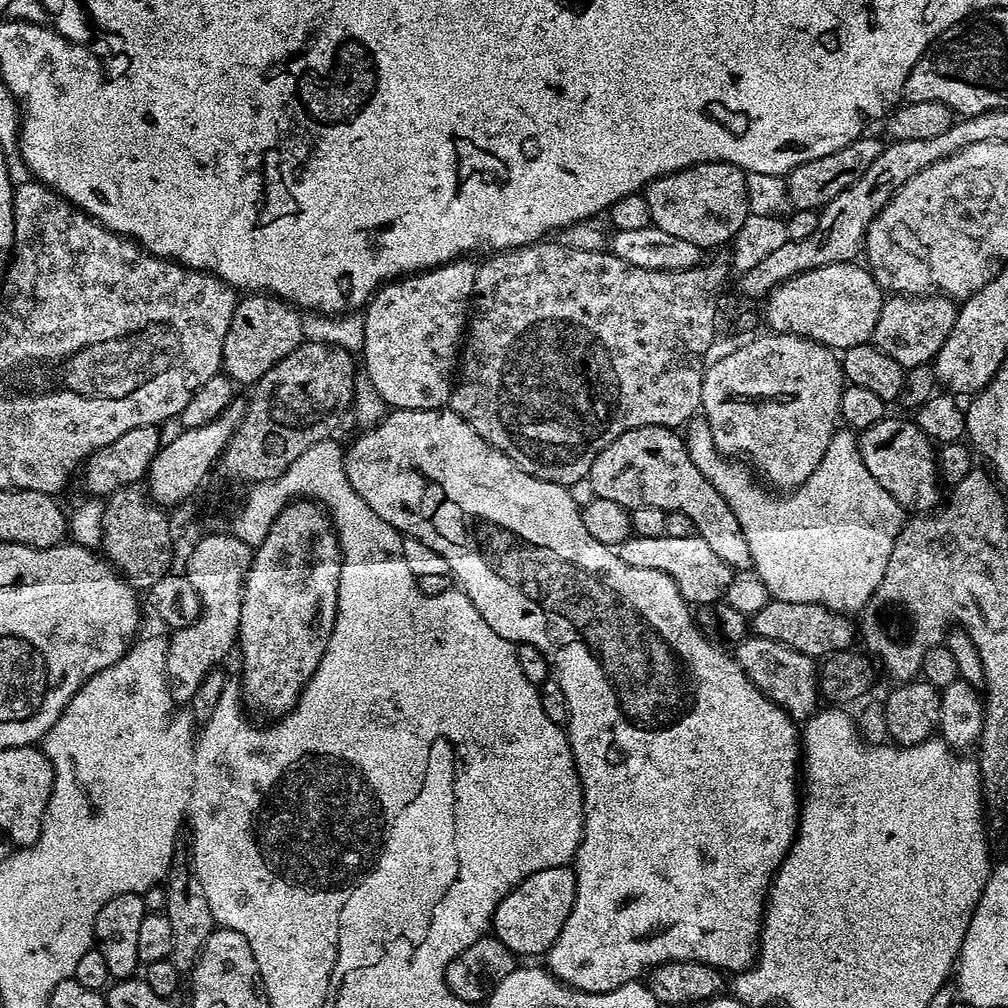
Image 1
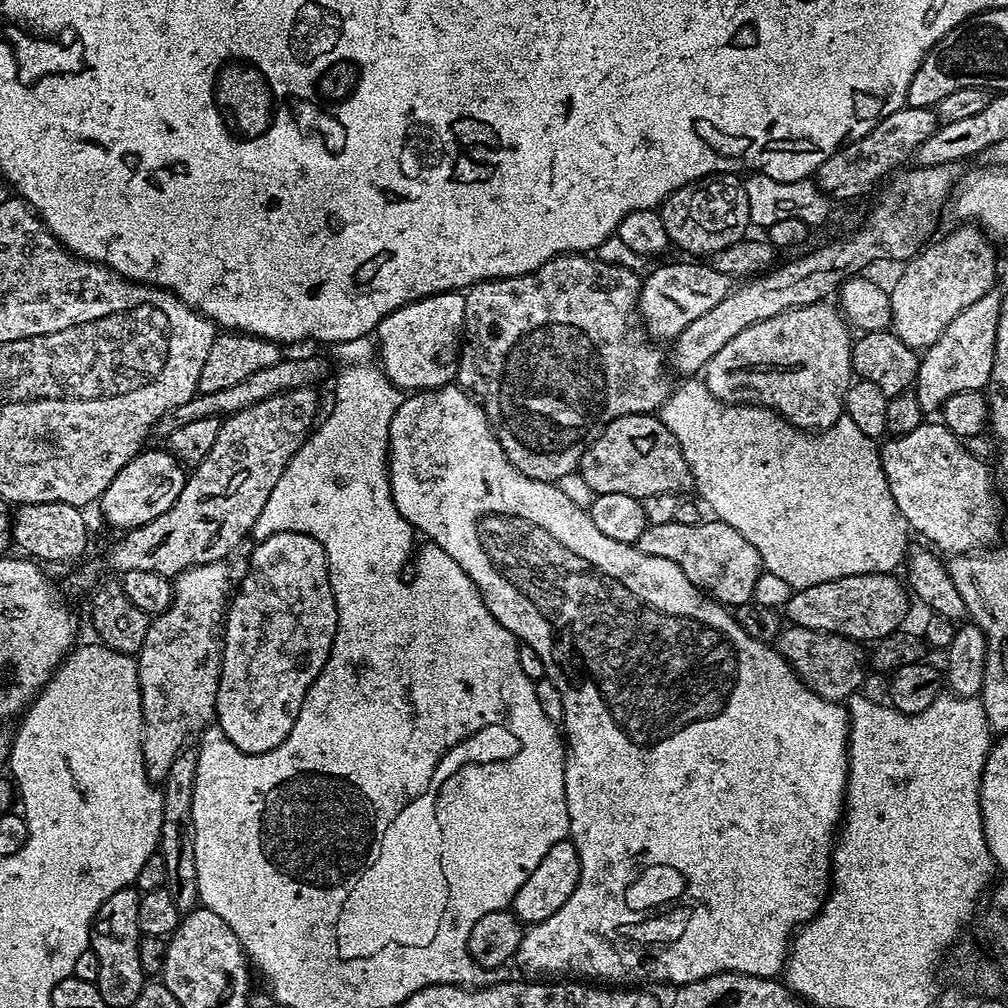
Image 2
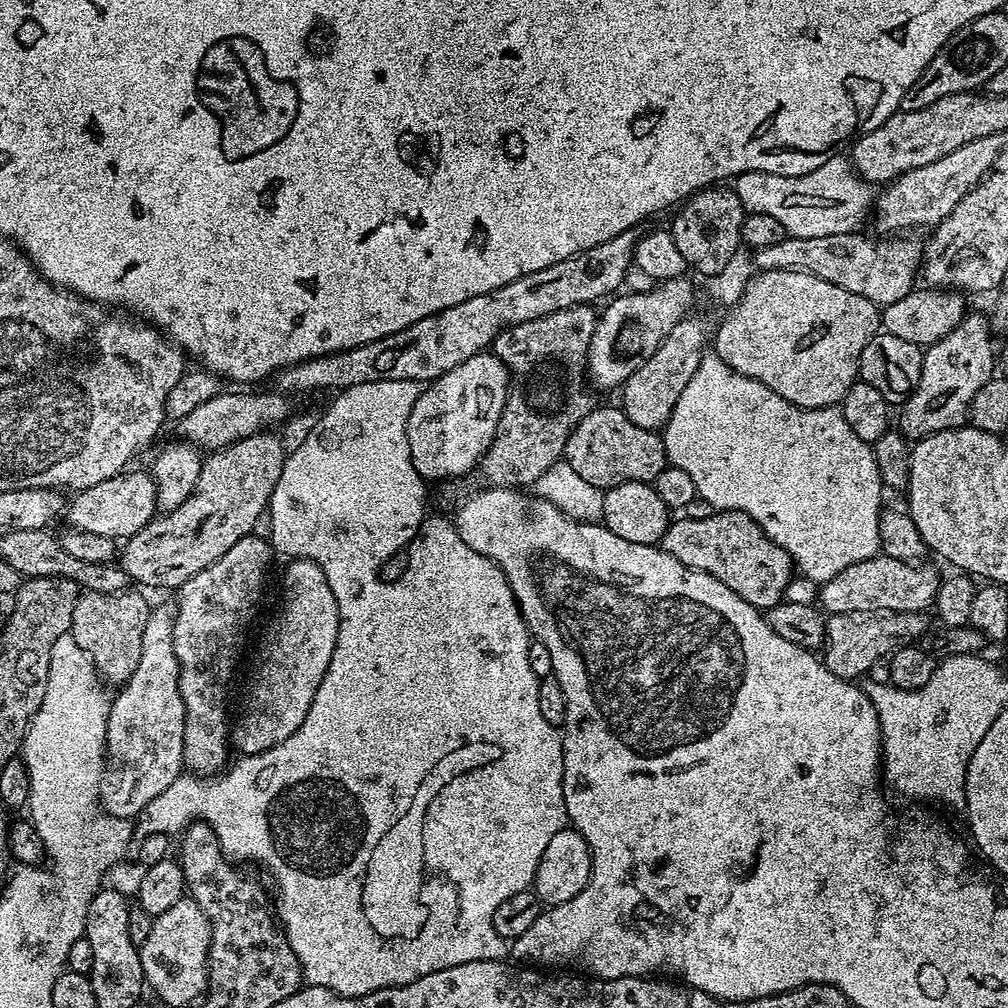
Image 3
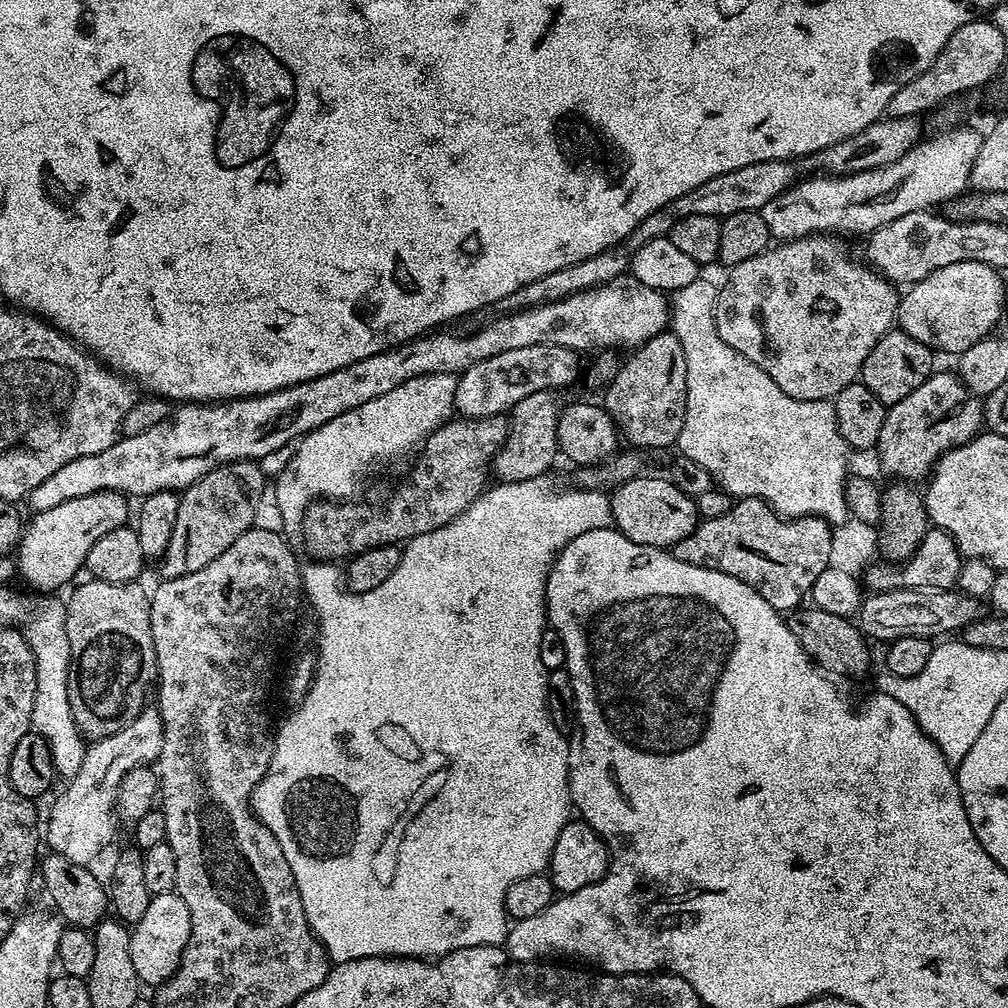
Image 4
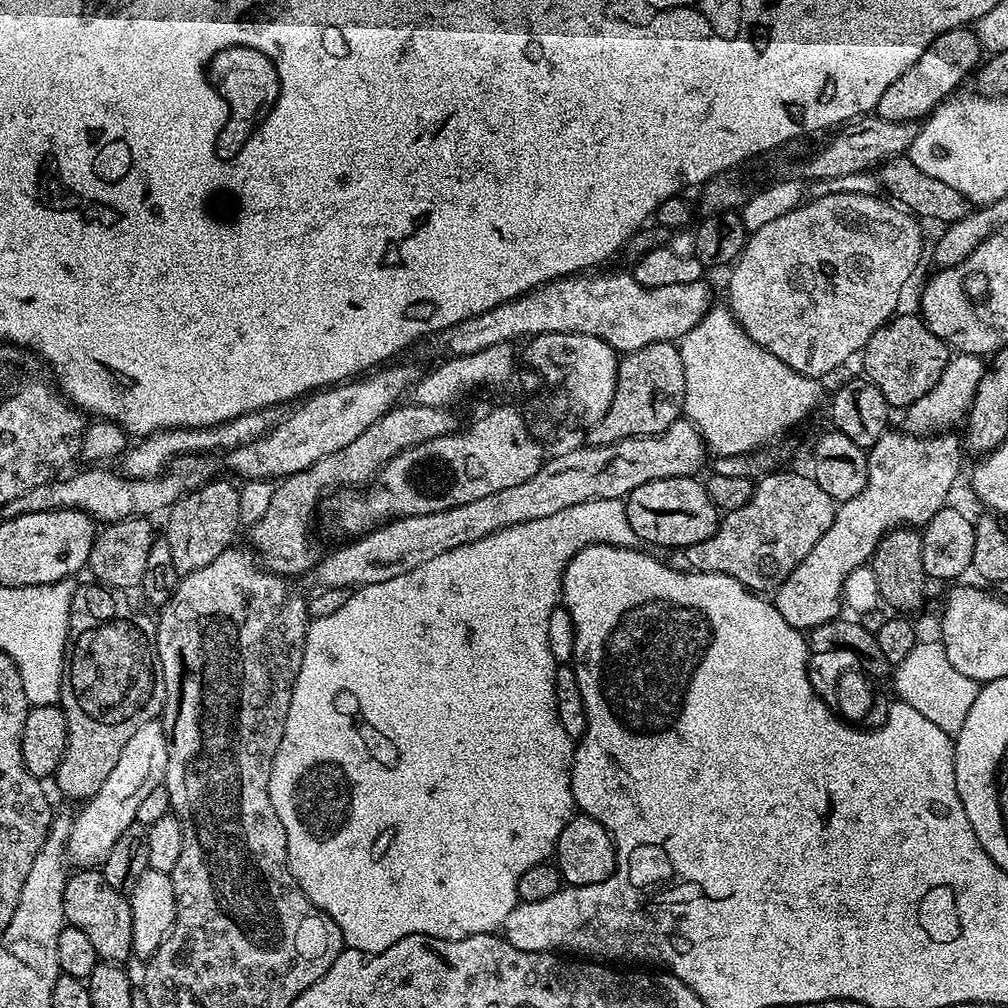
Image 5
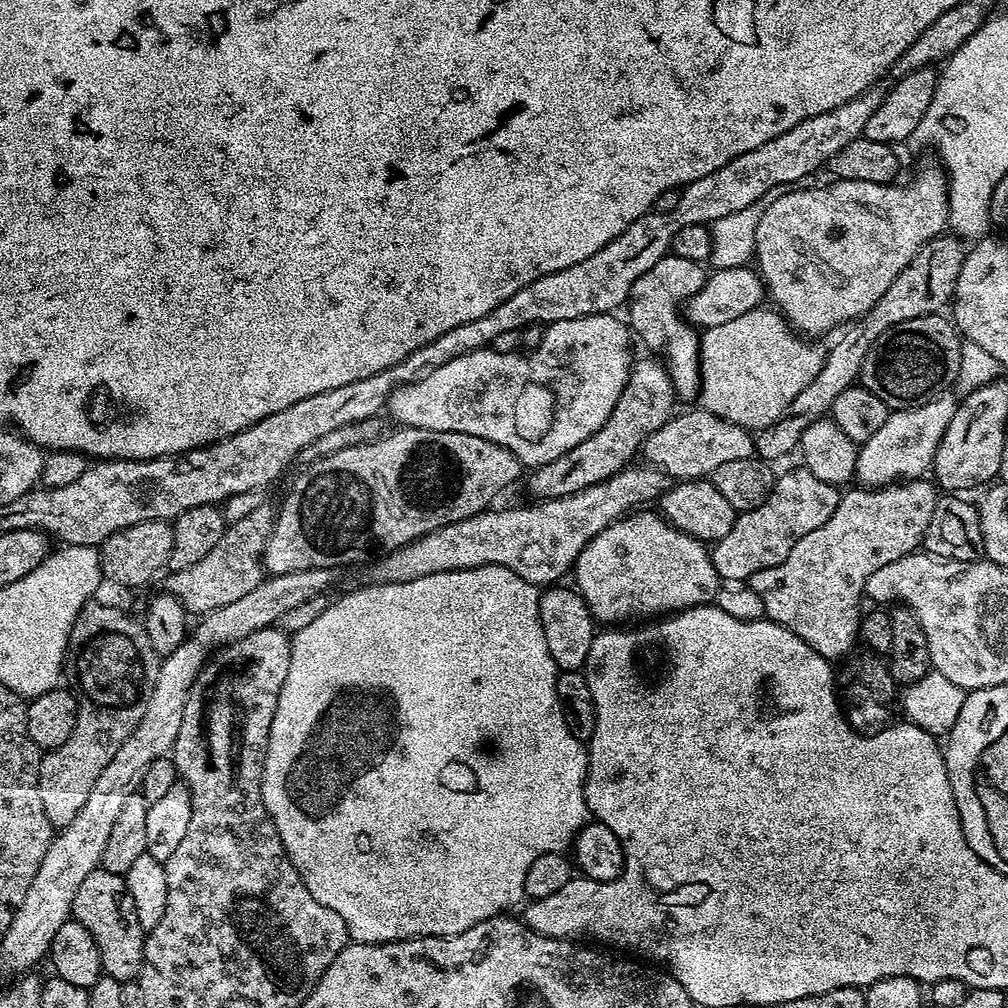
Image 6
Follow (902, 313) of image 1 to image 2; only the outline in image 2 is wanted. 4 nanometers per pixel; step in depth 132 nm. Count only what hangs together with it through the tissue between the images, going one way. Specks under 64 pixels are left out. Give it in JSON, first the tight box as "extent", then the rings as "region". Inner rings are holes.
{"extent":[888,227,998,350],"region":[[[956,227],[960,228],[954,229],[945,240],[921,247],[912,259],[901,267],[904,269],[901,270],[900,277],[893,282],[888,292],[888,304],[892,307],[890,330],[910,348],[923,350],[938,342],[942,330],[946,330],[946,326],[950,326],[950,322],[954,322],[954,318],[958,318],[958,314],[966,310],[966,306],[978,302],[978,298],[993,291],[997,283],[998,255],[996,256],[995,250],[992,249],[993,241],[979,227]]]}

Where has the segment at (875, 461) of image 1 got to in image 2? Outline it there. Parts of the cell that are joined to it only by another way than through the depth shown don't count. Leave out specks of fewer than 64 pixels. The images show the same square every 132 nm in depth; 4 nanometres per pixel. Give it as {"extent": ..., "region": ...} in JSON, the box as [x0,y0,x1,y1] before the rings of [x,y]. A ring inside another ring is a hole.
{"extent":[879,422,1000,554],"region":[[[925,422],[910,430],[910,434],[885,439],[885,444],[879,445],[882,470],[886,474],[890,494],[894,502],[898,502],[898,510],[902,510],[902,518],[906,518],[909,529],[915,535],[917,532],[925,536],[929,540],[925,541],[933,549],[947,554],[981,551],[985,546],[995,545],[1000,536],[1000,500],[992,485],[993,469],[985,461],[974,458],[974,454],[966,450],[964,440],[954,435],[943,422],[935,423]]]}

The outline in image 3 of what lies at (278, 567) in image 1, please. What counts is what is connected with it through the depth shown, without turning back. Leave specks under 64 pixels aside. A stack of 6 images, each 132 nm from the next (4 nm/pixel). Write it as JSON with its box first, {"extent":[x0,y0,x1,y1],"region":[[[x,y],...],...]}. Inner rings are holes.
{"extent":[230,558,338,757],"region":[[[299,558],[289,559],[285,564],[288,565],[284,568],[284,605],[260,640],[256,669],[252,672],[252,681],[244,696],[244,713],[237,720],[235,717],[230,728],[231,747],[235,751],[237,748],[241,757],[257,756],[286,742],[286,738],[302,726],[306,710],[310,710],[310,702],[314,702],[314,694],[318,694],[322,678],[326,678],[326,670],[330,666],[330,658],[334,658],[334,646],[338,642],[338,602],[334,598],[334,590],[330,590],[330,582],[326,582],[326,574],[322,574],[320,564]]]}

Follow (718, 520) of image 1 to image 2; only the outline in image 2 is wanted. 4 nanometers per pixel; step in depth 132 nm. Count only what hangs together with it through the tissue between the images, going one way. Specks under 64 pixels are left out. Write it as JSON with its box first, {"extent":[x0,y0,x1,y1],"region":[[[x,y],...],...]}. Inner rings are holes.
{"extent":[579,412,694,501],"region":[[[643,412],[642,414],[626,414],[622,418],[614,418],[602,430],[602,434],[582,454],[579,474],[586,478],[586,486],[597,496],[602,494],[630,494],[640,501],[650,498],[650,494],[688,494],[693,491],[694,481],[690,474],[690,466],[686,466],[686,458],[682,458],[682,446],[678,446],[678,438],[666,430],[659,415]]]}

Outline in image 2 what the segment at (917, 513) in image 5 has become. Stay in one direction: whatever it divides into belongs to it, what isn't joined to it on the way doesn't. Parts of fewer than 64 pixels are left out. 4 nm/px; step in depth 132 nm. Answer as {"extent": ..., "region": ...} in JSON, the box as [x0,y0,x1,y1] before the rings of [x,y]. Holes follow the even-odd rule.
{"extent":[914,290,1000,414],"region":[[[993,290],[982,298],[978,298],[978,302],[966,306],[966,310],[962,310],[962,314],[958,314],[958,318],[954,318],[954,322],[950,322],[950,326],[946,326],[946,330],[942,330],[938,342],[934,342],[929,348],[923,349],[920,365],[916,371],[914,391],[918,398],[918,406],[922,408],[925,414],[939,413],[940,408],[946,402],[946,398],[950,398],[950,394],[979,392],[987,385],[990,378],[990,366],[994,366],[994,342],[998,338],[999,313],[1000,294],[999,291]]]}

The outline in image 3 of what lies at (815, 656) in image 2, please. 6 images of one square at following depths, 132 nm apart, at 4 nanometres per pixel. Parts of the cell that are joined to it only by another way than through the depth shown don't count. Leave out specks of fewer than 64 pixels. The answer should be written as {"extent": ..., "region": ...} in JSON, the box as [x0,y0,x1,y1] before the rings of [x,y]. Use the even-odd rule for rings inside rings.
{"extent":[822,612,929,681],"region":[[[851,612],[831,614],[825,623],[822,645],[824,665],[838,678],[859,681],[876,663],[892,655],[894,646],[908,646],[929,631],[929,617],[922,612]]]}

